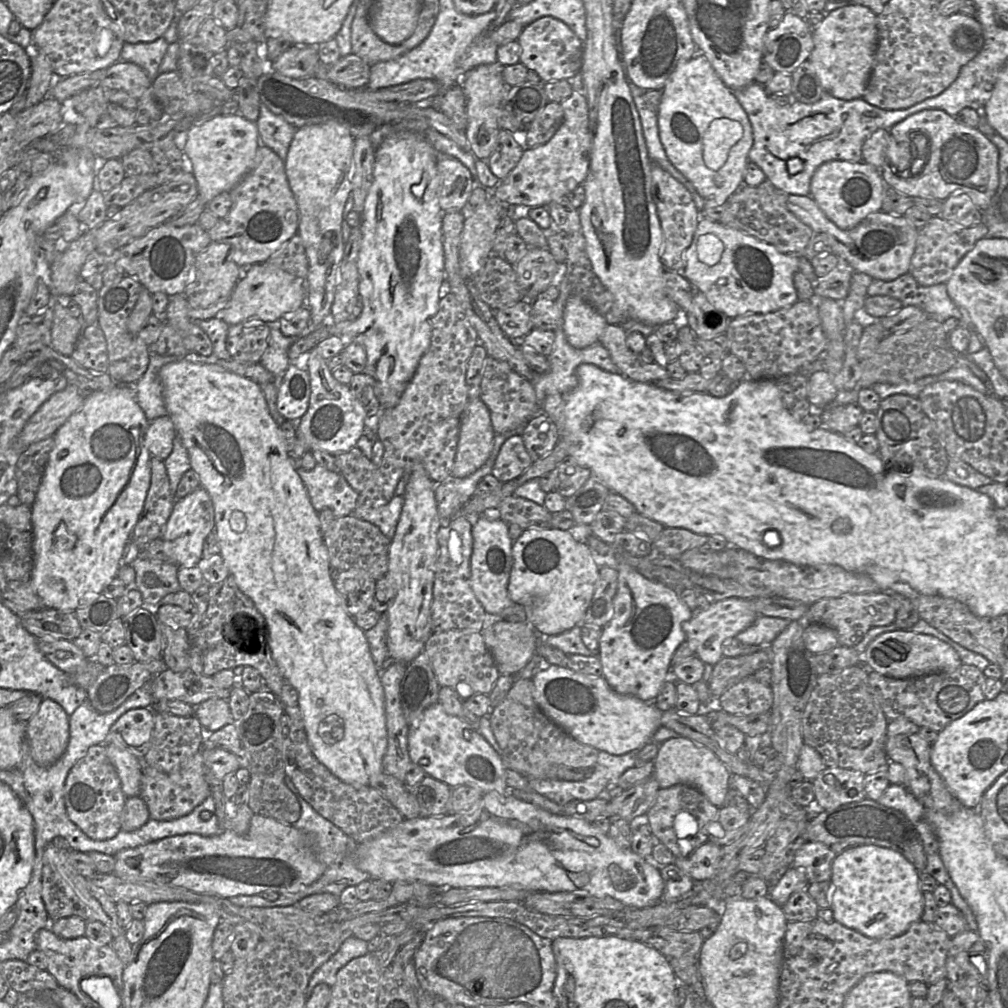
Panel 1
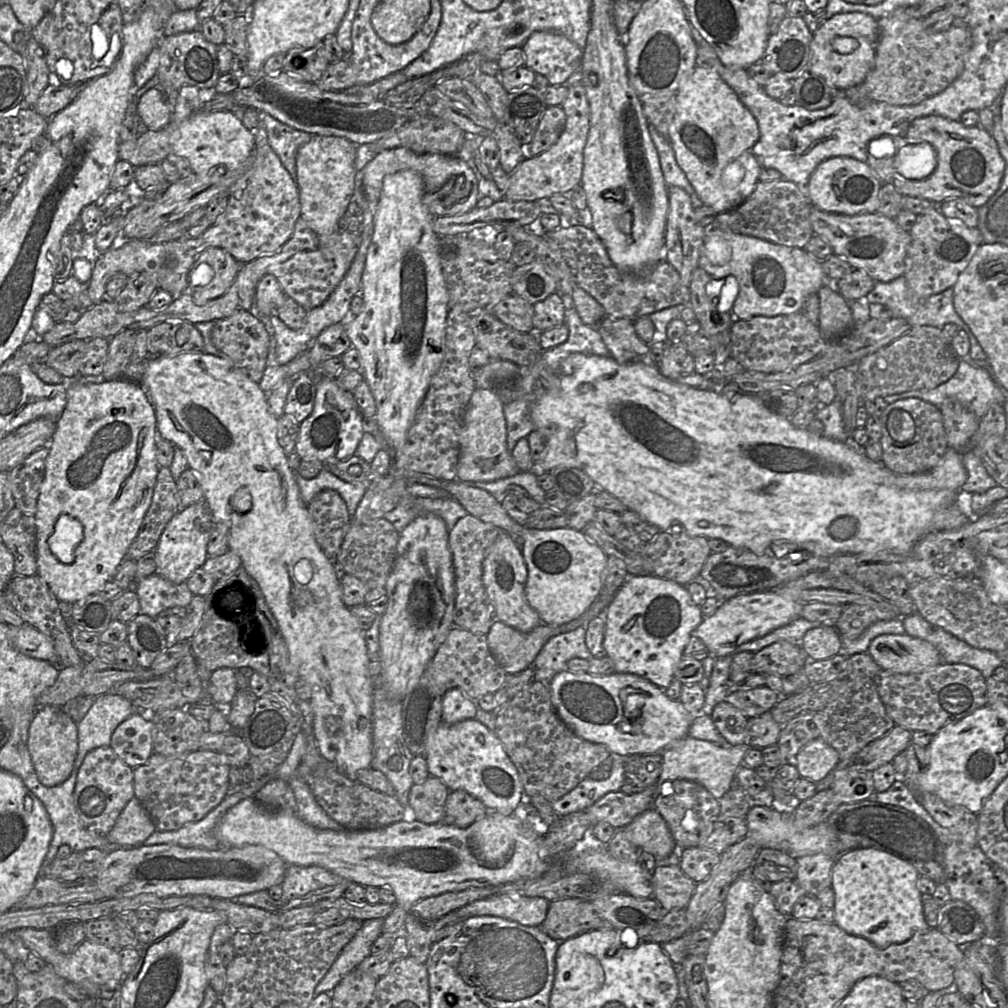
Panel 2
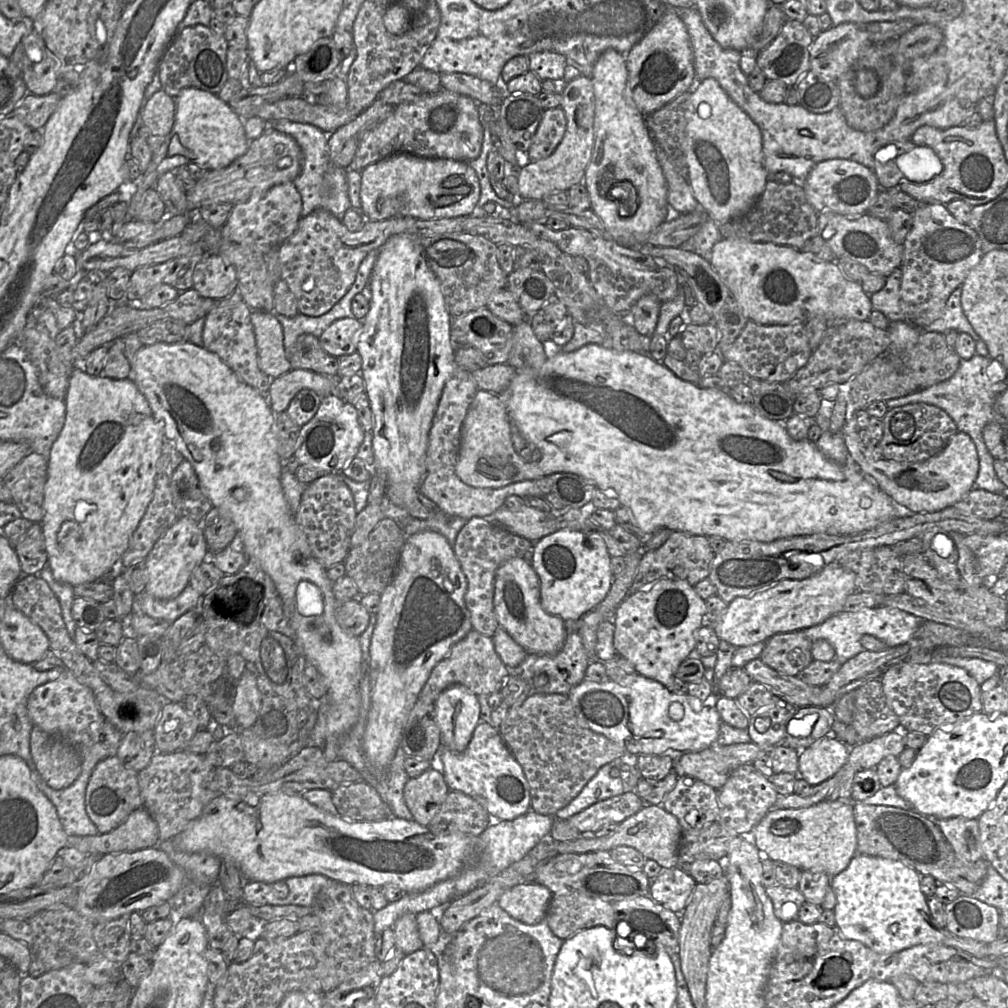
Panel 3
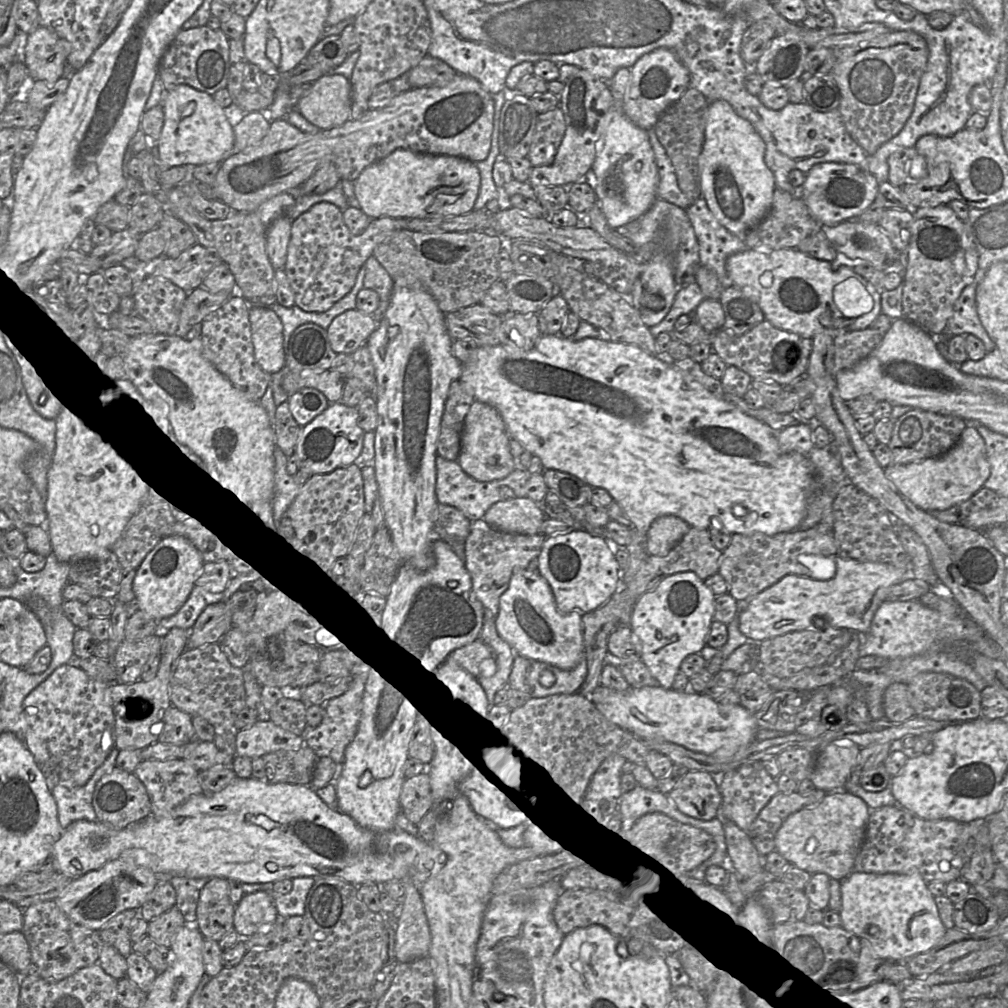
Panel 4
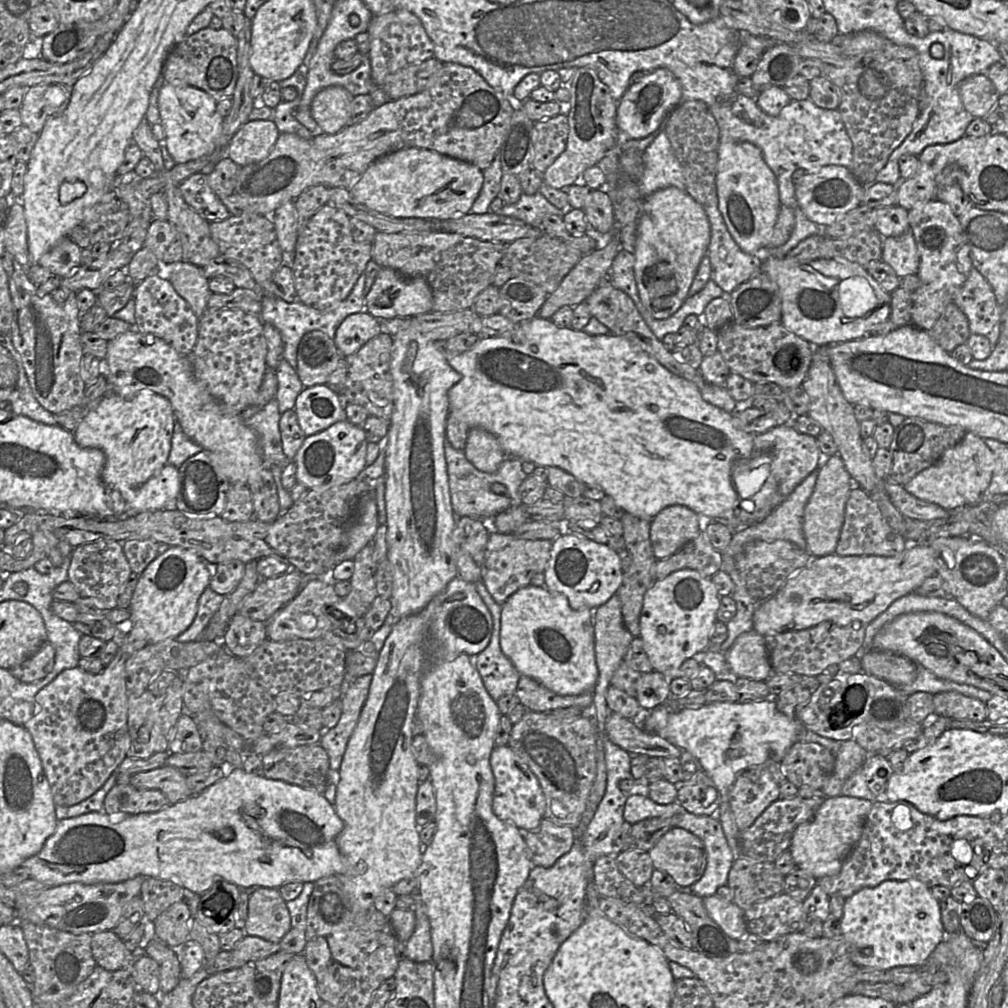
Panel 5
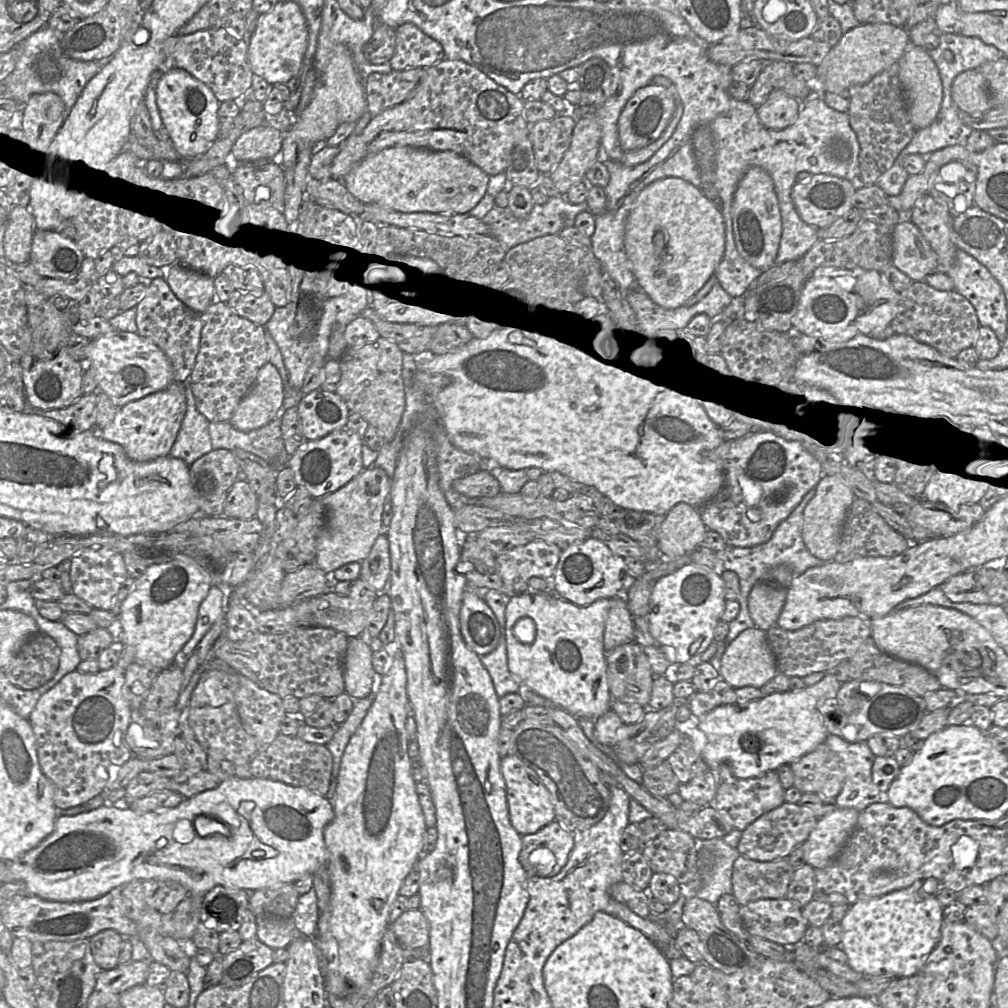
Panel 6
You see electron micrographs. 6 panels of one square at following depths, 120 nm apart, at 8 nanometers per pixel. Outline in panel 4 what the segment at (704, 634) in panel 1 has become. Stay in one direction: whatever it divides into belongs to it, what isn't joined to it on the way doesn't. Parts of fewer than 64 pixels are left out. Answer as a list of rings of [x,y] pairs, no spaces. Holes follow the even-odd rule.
[[[822,555],[809,562],[806,576],[786,575],[748,601],[737,601],[741,604],[739,630],[749,641],[760,643],[789,632],[813,629],[816,619],[824,619],[825,628],[866,633],[875,612],[887,600],[889,588],[908,578],[907,568]]]

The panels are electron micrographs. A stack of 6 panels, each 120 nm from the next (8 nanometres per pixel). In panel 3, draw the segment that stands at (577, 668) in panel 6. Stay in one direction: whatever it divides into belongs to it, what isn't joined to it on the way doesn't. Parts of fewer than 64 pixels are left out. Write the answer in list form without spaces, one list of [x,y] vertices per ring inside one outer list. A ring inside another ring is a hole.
[[[511,558],[497,569],[494,582],[494,607],[499,626],[506,630],[528,654],[554,655],[562,649],[568,635],[565,621],[542,608],[539,577],[525,558]]]

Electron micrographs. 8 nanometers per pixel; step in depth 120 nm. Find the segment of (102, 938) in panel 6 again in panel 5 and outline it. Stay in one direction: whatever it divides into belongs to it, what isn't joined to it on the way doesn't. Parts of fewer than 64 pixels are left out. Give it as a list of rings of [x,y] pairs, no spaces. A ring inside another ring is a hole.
[[[103,931],[92,935],[91,950],[96,965],[107,971],[130,968],[128,953],[123,941],[113,931]]]

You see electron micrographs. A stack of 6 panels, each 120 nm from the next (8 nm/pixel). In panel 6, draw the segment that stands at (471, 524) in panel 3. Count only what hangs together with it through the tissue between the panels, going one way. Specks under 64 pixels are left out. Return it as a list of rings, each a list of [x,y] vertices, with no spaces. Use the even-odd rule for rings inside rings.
[[[533,540],[522,546],[517,546],[496,557],[499,574],[507,591],[514,591],[516,594],[522,594],[530,591],[528,580],[531,577],[542,577],[552,579],[559,562],[562,549],[553,543],[547,543],[543,540]]]

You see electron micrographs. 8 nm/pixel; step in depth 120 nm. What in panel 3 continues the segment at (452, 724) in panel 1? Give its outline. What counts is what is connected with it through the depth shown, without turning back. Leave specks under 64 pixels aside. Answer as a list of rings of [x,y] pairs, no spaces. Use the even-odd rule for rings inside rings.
[[[480,721],[467,748],[454,752],[442,747],[432,767],[442,772],[450,790],[461,791],[476,800],[490,815],[510,821],[531,808],[530,789],[521,765],[504,743],[497,728]]]

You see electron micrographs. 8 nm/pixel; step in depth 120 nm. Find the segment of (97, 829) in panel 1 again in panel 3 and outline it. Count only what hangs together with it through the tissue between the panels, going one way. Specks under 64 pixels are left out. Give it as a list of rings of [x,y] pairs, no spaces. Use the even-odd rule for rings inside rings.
[[[118,756],[105,758],[95,766],[86,788],[85,808],[100,834],[112,831],[142,806],[137,771],[127,768]]]

